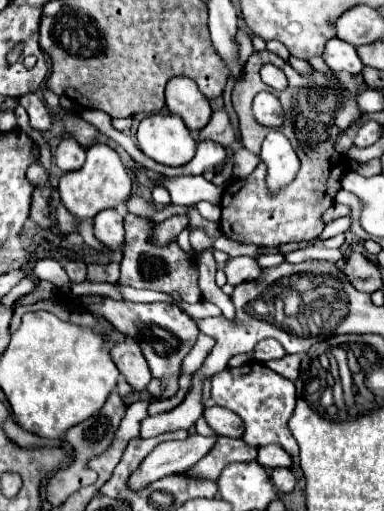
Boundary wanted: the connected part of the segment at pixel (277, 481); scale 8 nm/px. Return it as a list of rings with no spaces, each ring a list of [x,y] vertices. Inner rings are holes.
[[[273,469],[271,479],[273,479],[273,485],[277,487],[277,491],[281,491],[281,493],[291,493],[293,487],[297,485],[297,479],[291,473],[291,469]]]

